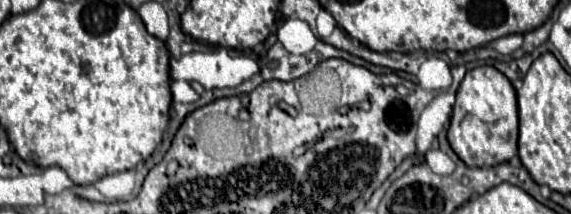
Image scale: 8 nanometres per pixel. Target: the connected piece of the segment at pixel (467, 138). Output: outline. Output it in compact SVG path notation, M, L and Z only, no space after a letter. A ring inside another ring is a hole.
M494 67L472 69L456 95L456 103L450 117L448 141L454 153L468 167L494 167L506 163L516 155L518 143L518 103L512 83Z

